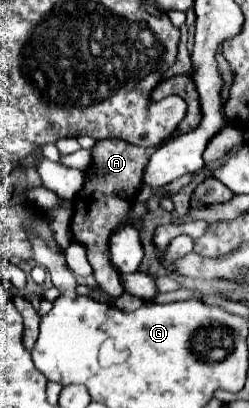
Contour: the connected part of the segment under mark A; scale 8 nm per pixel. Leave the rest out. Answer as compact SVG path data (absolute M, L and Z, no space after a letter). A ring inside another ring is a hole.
M105 139L95 145L93 153L93 171L87 175L87 183L81 189L81 193L75 197L75 213L71 221L71 233L73 237L85 245L89 263L93 265L95 271L95 281L99 289L111 297L119 297L123 293L121 279L117 277L117 269L109 261L109 235L125 223L125 215L135 199L135 193L139 191L137 187L141 185L141 173L145 169L145 163L149 161L153 149L143 149L129 145L121 139ZM105 199L119 199L119 203L105 203Z

